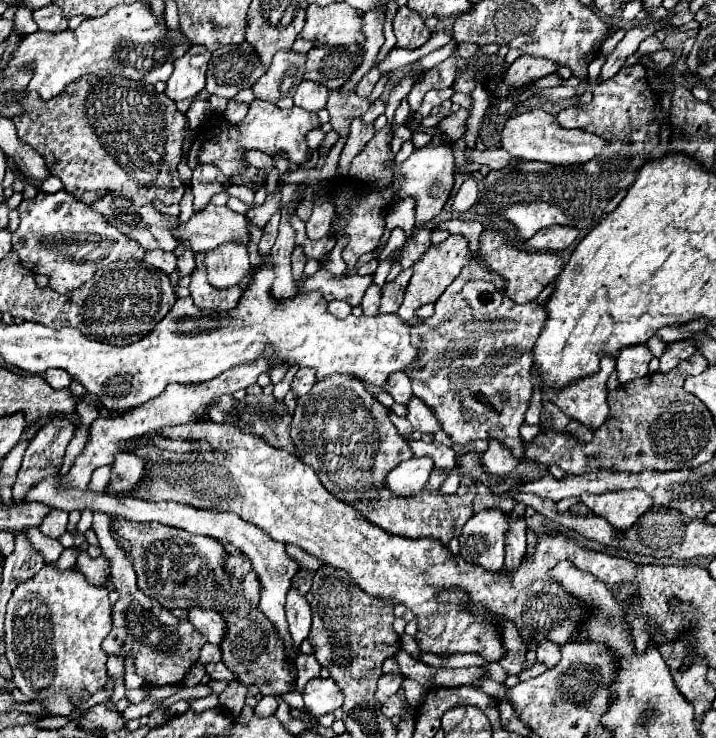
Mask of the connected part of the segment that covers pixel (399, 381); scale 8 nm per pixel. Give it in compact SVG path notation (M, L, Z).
M395 373L395 377L391 377L391 381L385 385L385 391L391 393L395 403L401 403L401 405L407 405L409 399L413 397L411 381L405 373Z

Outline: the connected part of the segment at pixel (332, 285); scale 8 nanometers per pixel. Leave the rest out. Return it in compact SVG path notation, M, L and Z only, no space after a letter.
M319 269L315 275L307 279L299 279L295 283L297 293L309 293L309 291L319 291L325 301L347 301L351 307L359 305L367 287L373 283L371 275L353 275L353 277L333 277L327 269Z

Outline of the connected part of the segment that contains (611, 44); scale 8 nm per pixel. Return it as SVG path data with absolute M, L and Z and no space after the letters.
M615 31L615 33L613 33L613 37L609 37L601 46L601 53L604 56L610 55L614 51L615 47L619 45L619 41L621 41L621 39L623 39L623 31Z

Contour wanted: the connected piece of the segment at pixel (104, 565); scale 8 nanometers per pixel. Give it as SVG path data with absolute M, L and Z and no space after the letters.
M77 551L77 563L75 563L75 567L93 585L103 585L105 577L109 575L109 561L105 559L105 555L93 559L93 557L89 557L87 551Z

